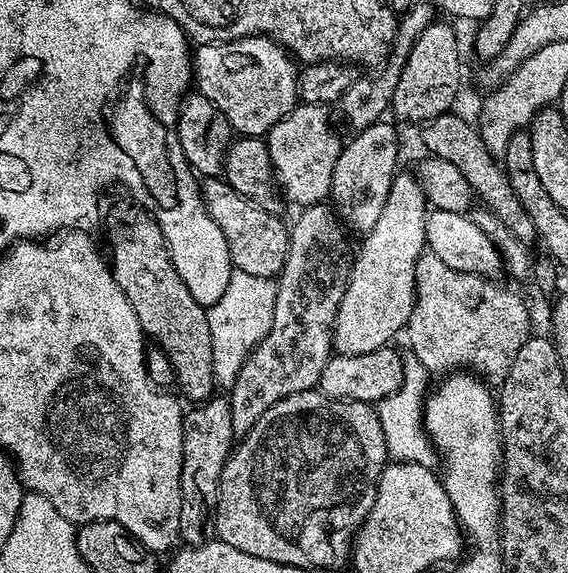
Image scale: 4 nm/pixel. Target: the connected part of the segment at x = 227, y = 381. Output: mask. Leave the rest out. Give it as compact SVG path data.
M234 270L222 298L206 310L211 334L213 379L220 388L228 389L233 385L247 355L270 330L276 294L277 286L272 278Z

